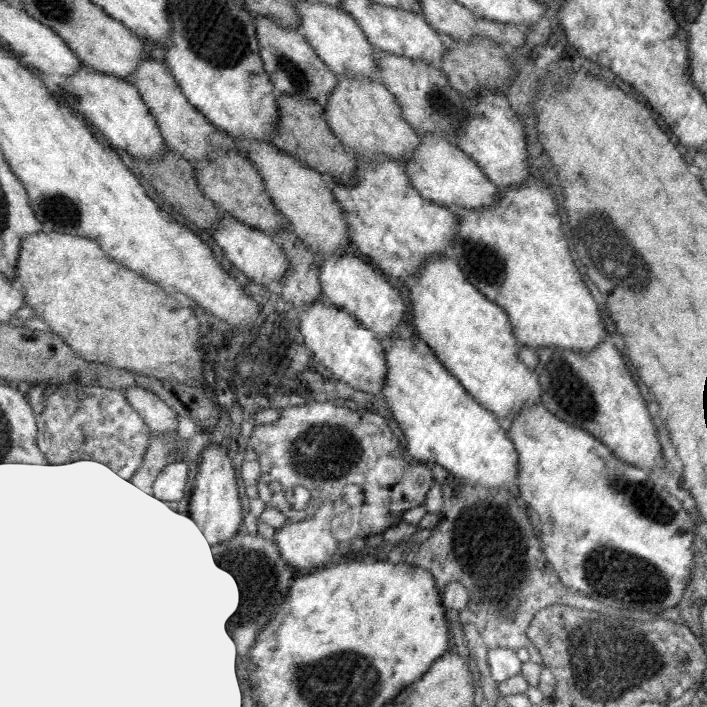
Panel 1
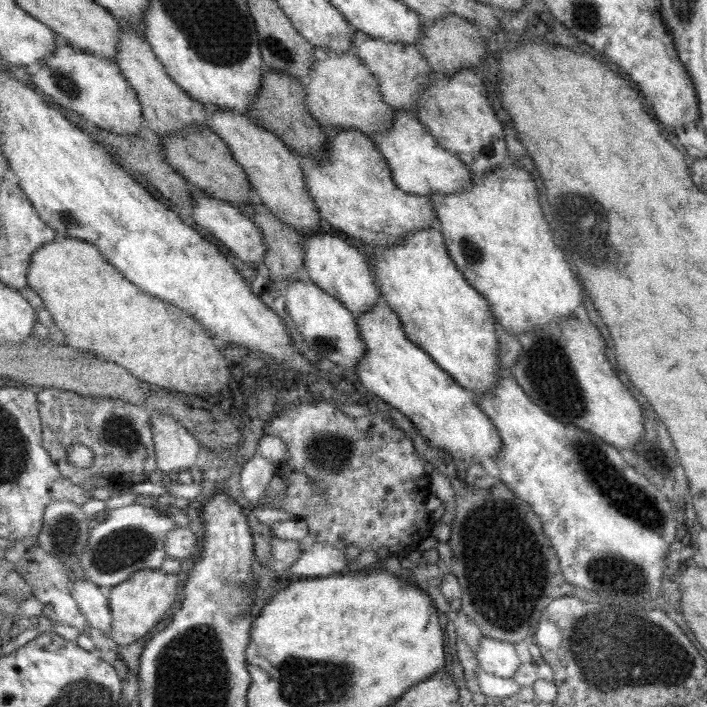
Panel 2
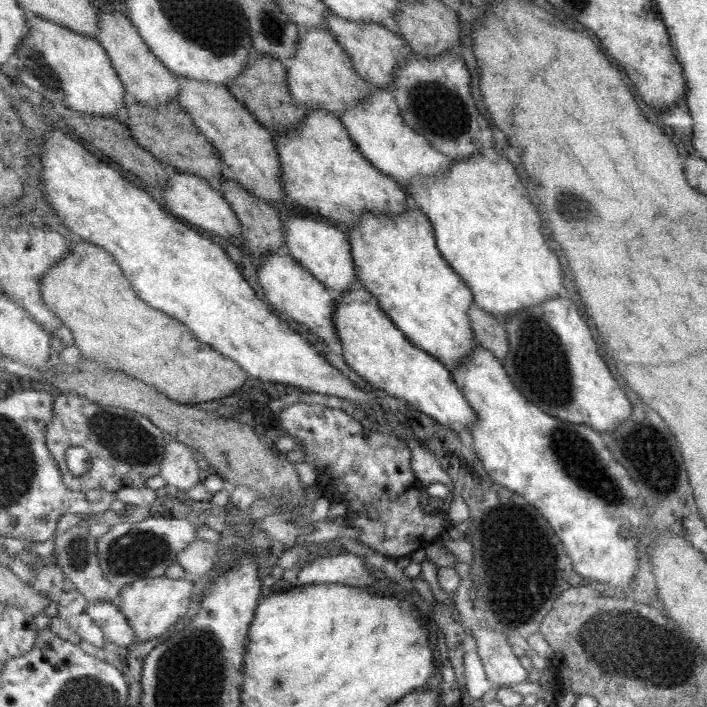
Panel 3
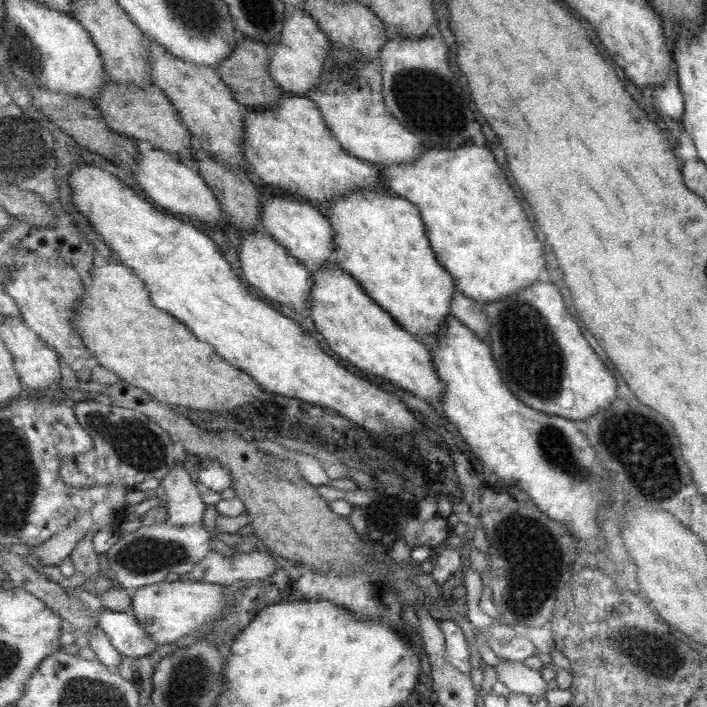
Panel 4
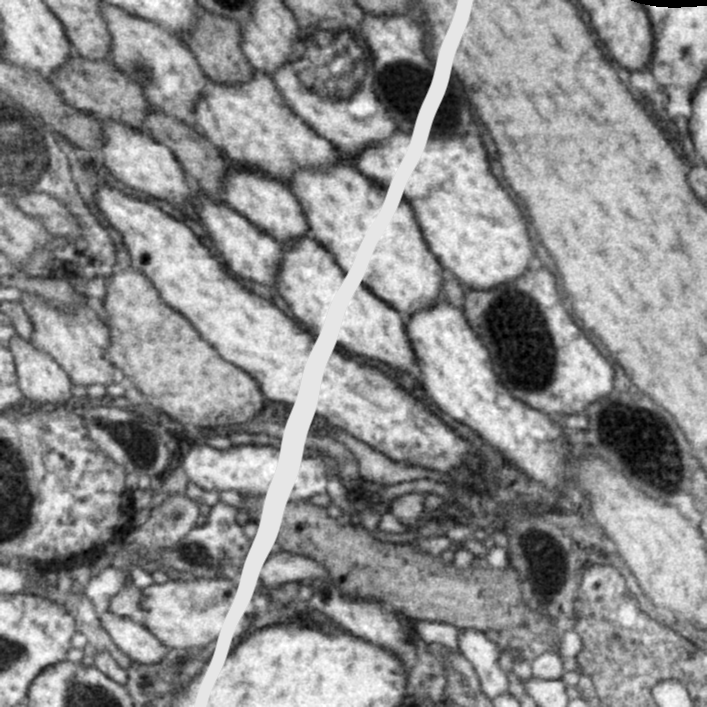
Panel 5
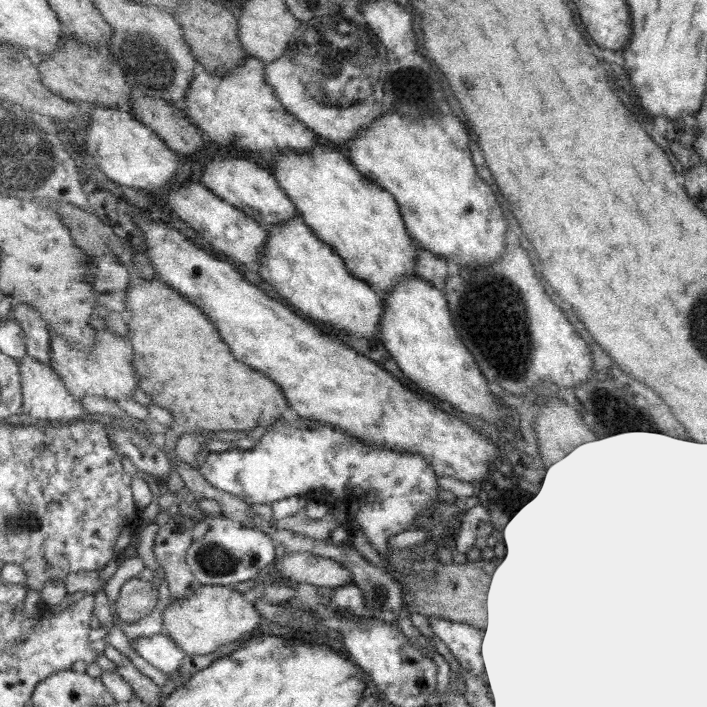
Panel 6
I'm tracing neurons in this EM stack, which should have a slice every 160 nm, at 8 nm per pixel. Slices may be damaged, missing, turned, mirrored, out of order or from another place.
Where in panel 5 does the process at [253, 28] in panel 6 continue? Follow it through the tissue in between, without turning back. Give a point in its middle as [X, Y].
[270, 39]

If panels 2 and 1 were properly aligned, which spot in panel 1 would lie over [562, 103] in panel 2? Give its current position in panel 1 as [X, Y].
[562, 103]

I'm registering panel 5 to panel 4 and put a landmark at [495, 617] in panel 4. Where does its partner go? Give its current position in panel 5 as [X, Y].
[506, 621]

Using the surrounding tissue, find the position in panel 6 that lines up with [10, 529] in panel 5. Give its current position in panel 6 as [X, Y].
[15, 531]

